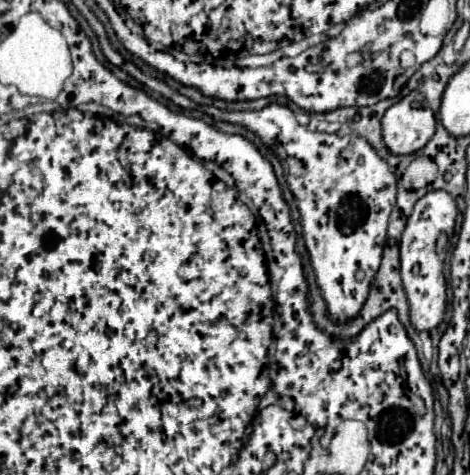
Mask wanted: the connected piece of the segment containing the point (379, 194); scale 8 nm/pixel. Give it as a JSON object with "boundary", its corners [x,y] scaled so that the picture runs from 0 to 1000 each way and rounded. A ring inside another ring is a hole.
{"boundary":[[[326,166],[321,187],[389,229],[436,229],[453,251],[509,259],[551,284],[555,297],[577,314],[589,314],[594,305],[611,326],[645,339],[649,368],[615,364],[611,373],[640,448],[645,503],[662,537],[674,596],[709,672],[726,676],[760,663],[768,638],[781,629],[794,579],[806,566],[823,499],[823,465],[845,432],[840,368],[828,343],[802,326],[785,297],[751,280],[717,284],[662,276],[628,255],[628,242],[615,225],[594,217],[572,217],[551,234],[470,234],[462,225],[423,225],[338,166]]]}

